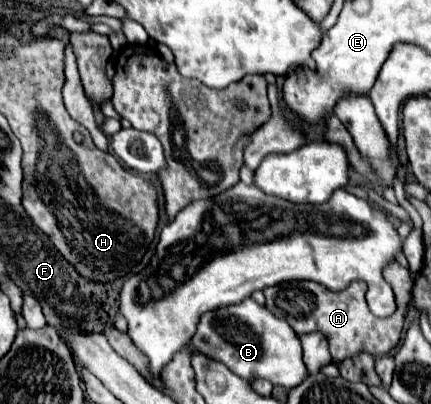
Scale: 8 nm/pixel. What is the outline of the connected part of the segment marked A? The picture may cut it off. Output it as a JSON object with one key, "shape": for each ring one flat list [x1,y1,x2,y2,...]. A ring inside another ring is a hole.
{"shape":[[397,262,389,264,389,268,385,268,383,278,391,284,393,294,395,294,395,302,397,302,397,310,387,318,377,318,369,310,367,300,365,300,365,292,367,292,365,282,353,282,353,284,349,284,349,288,345,288,341,292,327,290,325,286,321,286,317,282,309,282,309,280,283,282,283,284,277,284,273,288,263,290,263,294,267,298,265,306,273,312,273,316,285,320,297,334,321,332,329,342,329,350,331,350,333,360,345,360,345,358,355,356,363,350,373,354,375,358,379,358,387,352,391,352,401,338,403,316,405,316,407,304,411,300,411,288,413,288,411,272]]}

